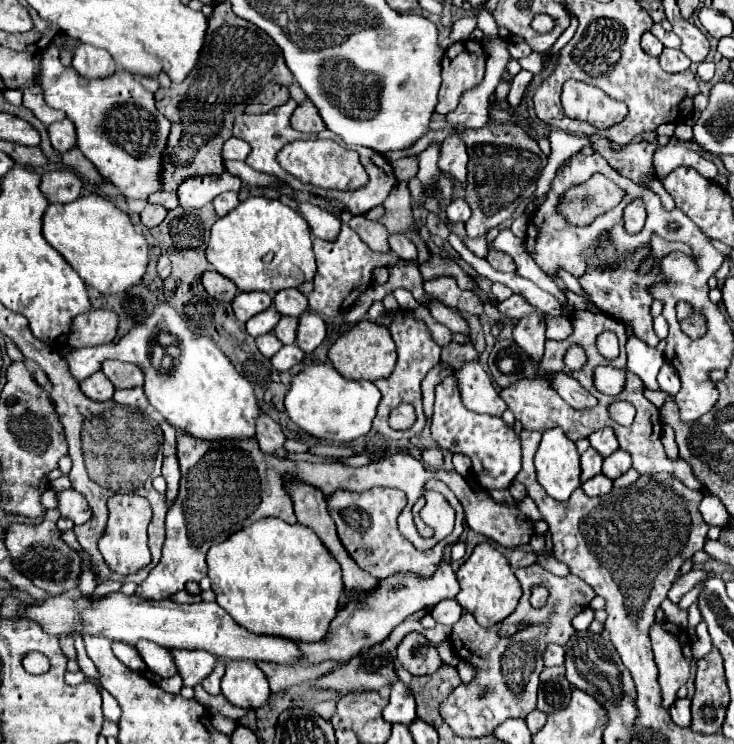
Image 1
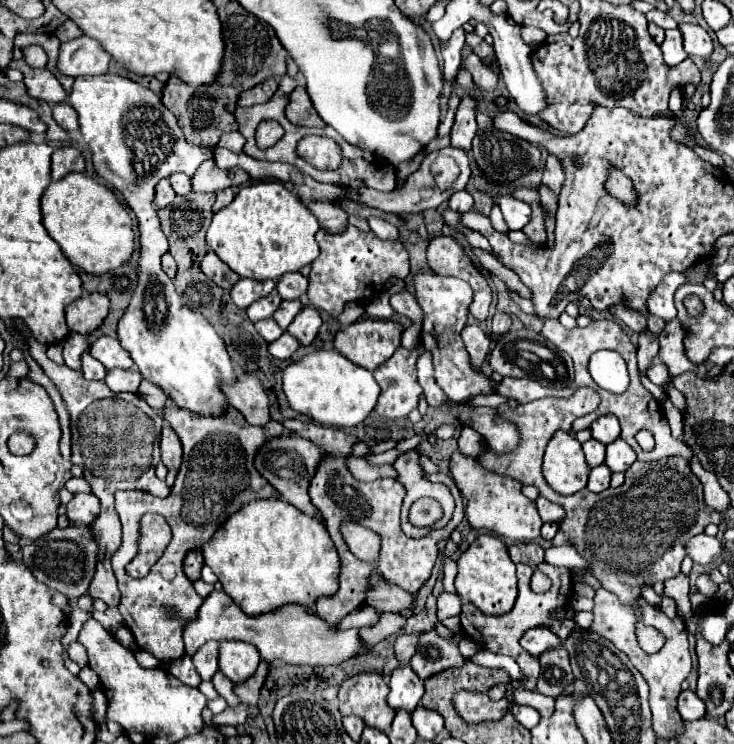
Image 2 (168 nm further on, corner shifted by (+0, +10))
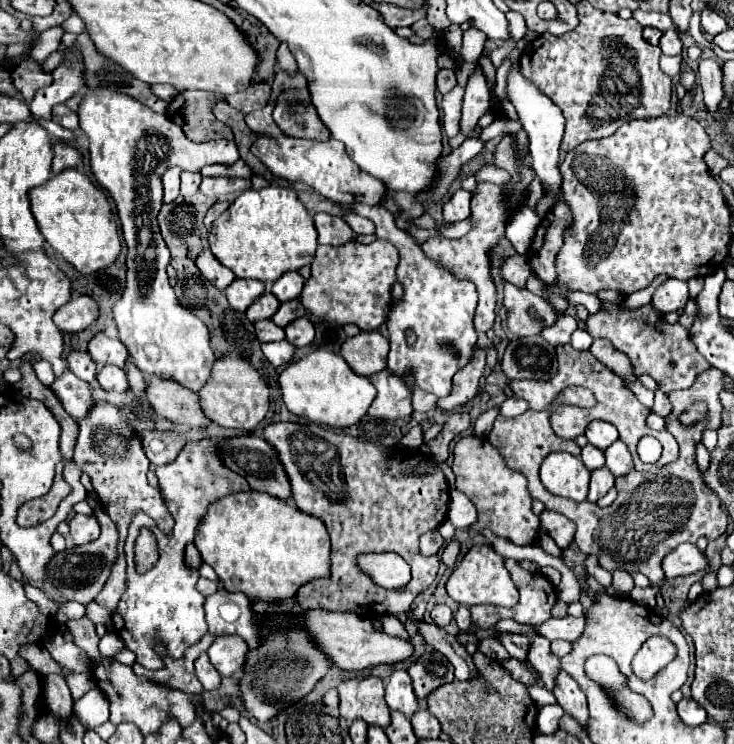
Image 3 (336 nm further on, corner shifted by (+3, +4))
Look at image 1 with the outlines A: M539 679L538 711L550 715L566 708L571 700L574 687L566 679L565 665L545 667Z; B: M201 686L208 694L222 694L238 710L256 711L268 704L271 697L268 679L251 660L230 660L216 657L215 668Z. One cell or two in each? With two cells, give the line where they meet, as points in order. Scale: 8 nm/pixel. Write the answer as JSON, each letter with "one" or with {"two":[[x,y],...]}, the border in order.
{"A":"one","B":{"two":[[227,661],[220,680],[221,692]]}}

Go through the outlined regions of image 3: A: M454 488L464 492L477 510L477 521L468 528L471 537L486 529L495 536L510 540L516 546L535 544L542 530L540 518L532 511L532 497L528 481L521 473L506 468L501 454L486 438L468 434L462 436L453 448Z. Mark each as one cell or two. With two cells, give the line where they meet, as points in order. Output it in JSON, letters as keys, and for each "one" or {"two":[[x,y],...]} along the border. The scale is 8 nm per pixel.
{"A":"one"}

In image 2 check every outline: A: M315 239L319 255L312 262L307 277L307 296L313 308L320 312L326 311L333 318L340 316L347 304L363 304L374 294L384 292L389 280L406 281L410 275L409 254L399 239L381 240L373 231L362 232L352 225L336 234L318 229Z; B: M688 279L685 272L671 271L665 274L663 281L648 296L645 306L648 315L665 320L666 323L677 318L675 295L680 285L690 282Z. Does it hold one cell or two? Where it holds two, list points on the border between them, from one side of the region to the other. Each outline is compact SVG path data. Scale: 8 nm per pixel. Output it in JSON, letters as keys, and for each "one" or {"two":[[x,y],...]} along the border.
{"A":"one","B":"one"}

